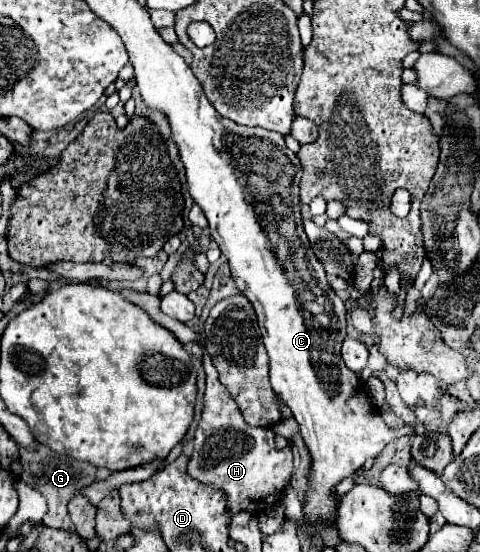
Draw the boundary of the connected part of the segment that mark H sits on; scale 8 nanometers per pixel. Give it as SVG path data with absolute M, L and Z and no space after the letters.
M206 347L204 351L204 369L206 369L206 395L204 411L194 435L194 453L188 461L188 475L202 481L226 495L226 511L236 515L240 511L262 513L266 507L272 507L282 491L290 485L292 477L292 449L274 447L274 431L266 427L250 427L236 401L230 397L226 387L218 381L218 371L212 365Z

